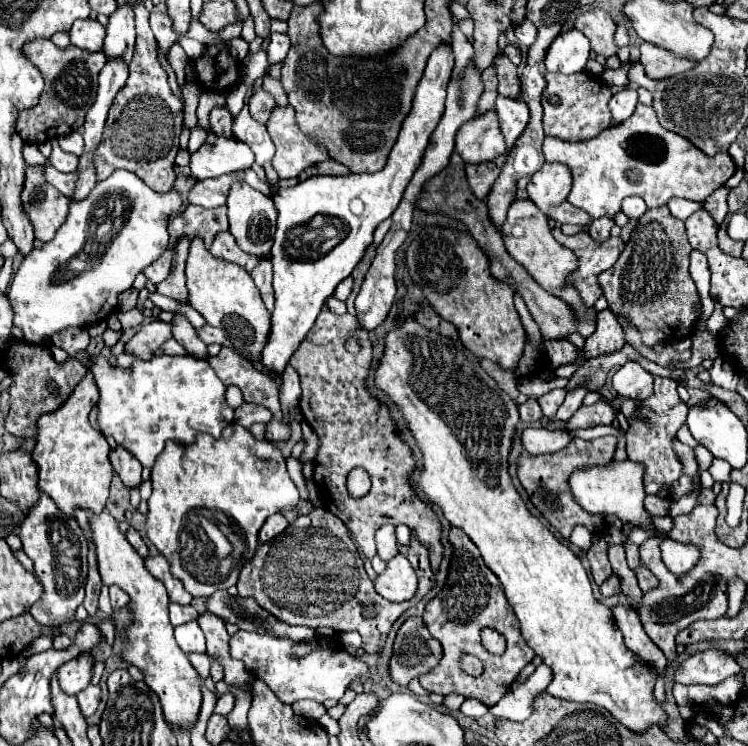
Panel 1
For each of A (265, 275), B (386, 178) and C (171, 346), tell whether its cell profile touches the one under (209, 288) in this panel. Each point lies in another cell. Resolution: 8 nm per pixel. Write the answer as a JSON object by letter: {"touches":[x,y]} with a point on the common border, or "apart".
{"A":{"touches":[259,292]},"B":{"touches":[268,338]},"C":"apart"}

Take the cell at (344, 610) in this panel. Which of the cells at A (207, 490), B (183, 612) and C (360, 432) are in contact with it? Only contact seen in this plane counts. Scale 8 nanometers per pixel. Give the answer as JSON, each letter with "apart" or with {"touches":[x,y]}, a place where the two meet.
{"A":{"touches":[246,562]},"B":"apart","C":{"touches":[427,550]}}

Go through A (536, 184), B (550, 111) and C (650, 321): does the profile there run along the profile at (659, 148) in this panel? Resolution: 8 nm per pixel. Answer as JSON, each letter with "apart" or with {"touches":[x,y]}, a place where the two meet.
{"A":{"touches":[570,171]},"B":{"touches":[578,140]},"C":{"touches":[658,206]}}

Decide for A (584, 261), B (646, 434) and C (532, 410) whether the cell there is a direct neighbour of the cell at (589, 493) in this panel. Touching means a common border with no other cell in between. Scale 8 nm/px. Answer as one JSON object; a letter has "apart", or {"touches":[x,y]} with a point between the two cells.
{"A":"apart","B":{"touches":[643,472]},"C":"apart"}

